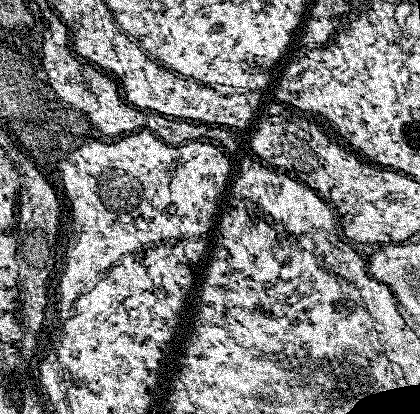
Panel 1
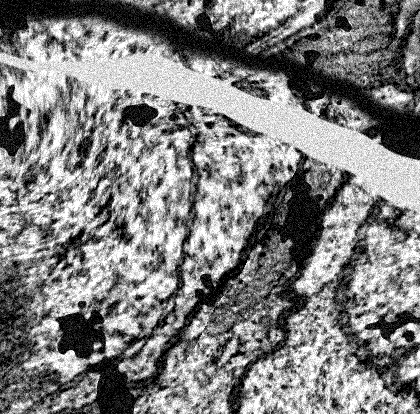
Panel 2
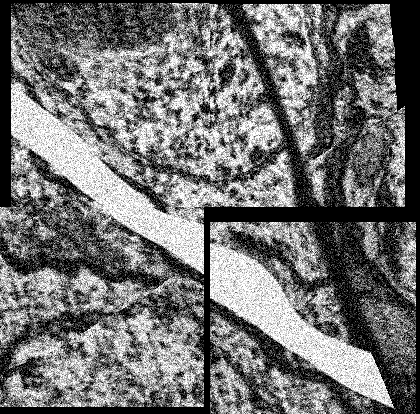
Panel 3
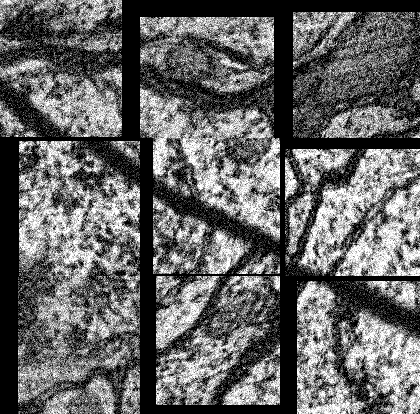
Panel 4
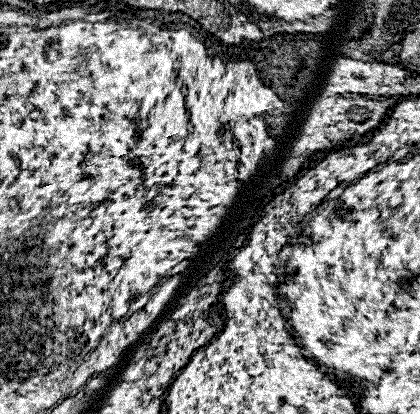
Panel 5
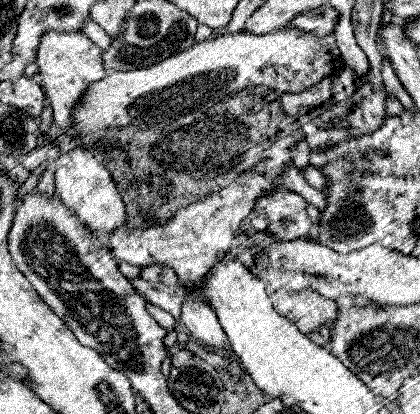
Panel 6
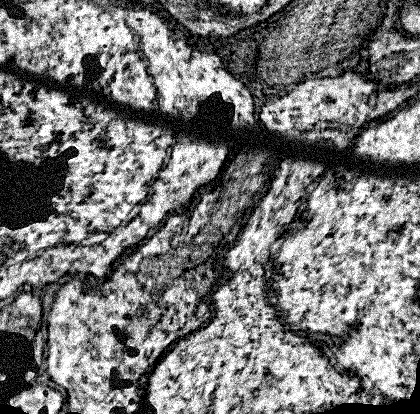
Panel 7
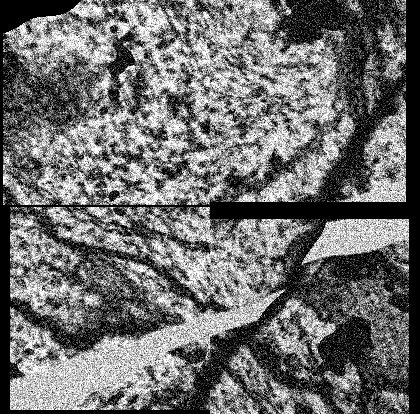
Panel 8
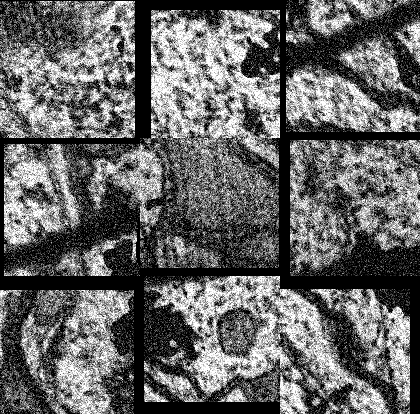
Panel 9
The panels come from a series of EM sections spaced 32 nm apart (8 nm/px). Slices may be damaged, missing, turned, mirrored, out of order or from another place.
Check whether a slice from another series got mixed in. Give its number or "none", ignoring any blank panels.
6

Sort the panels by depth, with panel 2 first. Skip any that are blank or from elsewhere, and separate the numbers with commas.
2, 7, 5, 3, 8, 9, 4, 1

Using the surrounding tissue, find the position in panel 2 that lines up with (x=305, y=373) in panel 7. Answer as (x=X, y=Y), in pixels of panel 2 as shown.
(x=364, y=401)

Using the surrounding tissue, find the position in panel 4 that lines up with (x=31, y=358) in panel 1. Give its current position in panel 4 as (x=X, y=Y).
(x=53, y=48)

